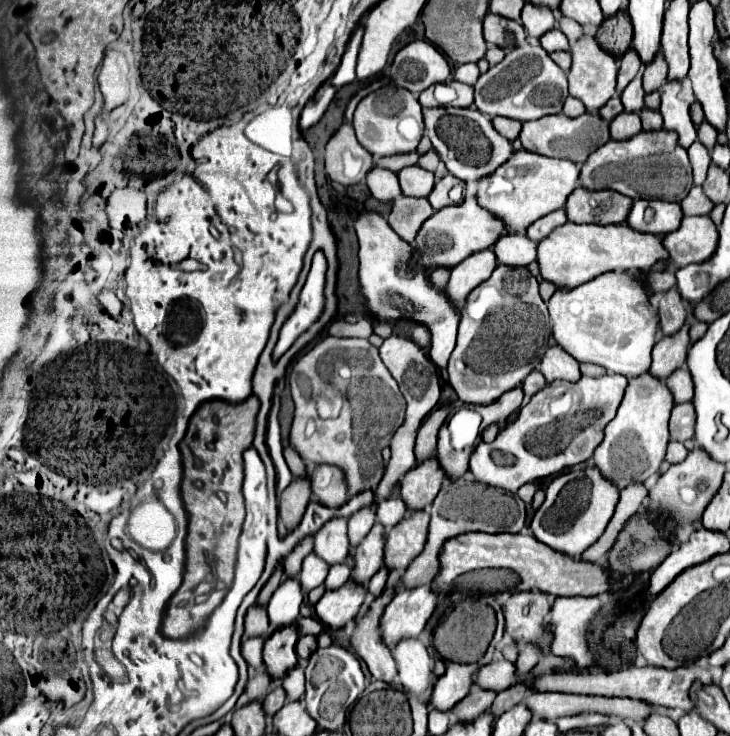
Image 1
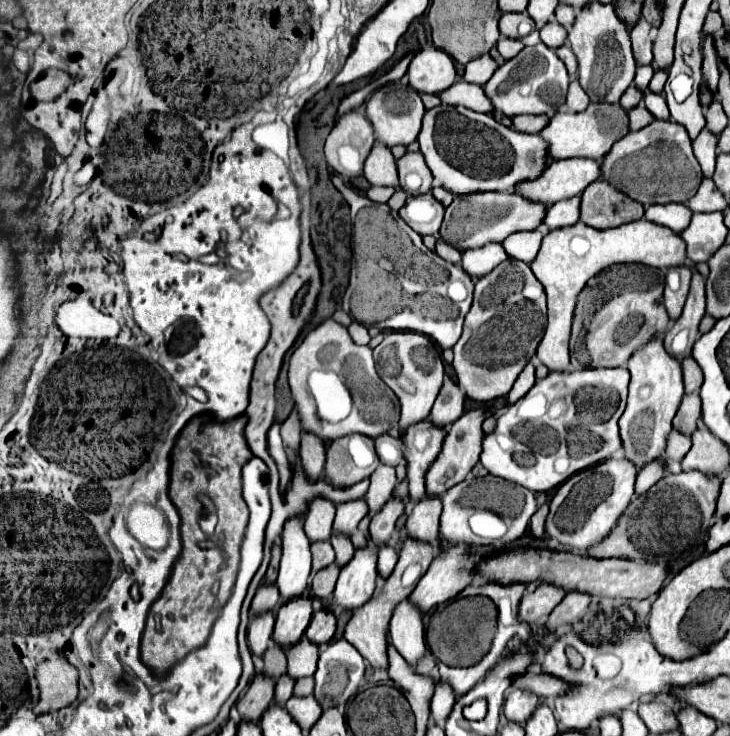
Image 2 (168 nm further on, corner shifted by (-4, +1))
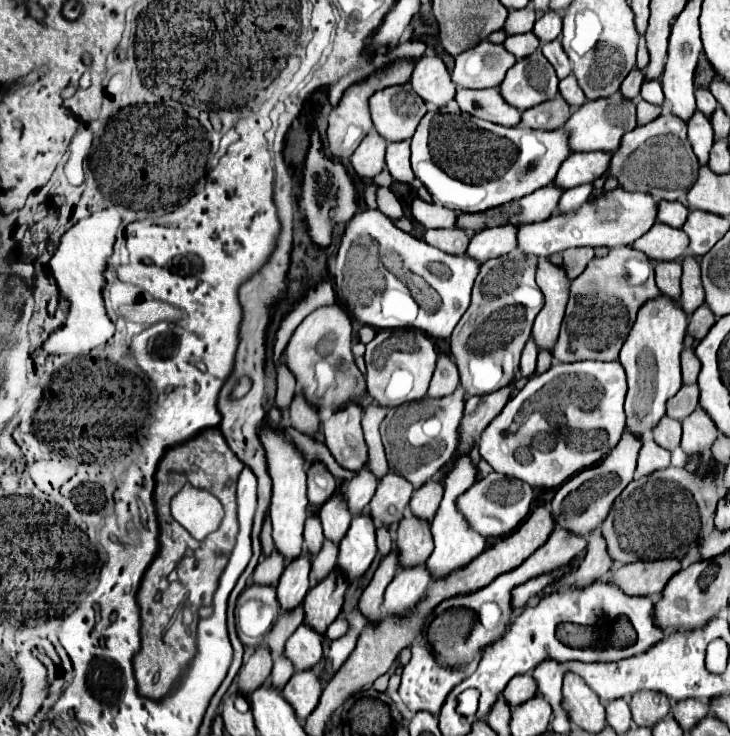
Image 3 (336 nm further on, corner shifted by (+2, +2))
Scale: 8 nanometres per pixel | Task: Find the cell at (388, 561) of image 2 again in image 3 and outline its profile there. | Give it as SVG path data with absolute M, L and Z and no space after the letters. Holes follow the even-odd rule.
M378 528L378 530L376 530L376 536L378 536L378 552L380 552L380 556L384 558L384 556L388 556L390 550L392 550L390 534L388 534L386 528Z

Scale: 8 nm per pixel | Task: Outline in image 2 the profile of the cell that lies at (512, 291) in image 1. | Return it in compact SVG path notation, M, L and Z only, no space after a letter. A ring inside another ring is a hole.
M506 259L476 281L474 295L490 297L474 299L476 303L464 321L464 333L454 347L452 367L466 395L478 403L486 403L504 397L524 365L534 357L546 327L546 293L528 263Z

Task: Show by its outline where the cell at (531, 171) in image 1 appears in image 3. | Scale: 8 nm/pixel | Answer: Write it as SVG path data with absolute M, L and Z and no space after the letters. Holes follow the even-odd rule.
M608 152L570 154L558 168L554 186L558 186L560 190L568 190L568 188L576 188L580 184L594 184L594 180L606 172L610 156L612 154L608 154Z

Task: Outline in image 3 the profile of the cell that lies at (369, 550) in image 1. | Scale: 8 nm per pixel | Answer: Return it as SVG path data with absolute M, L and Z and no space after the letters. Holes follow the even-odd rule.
M386 474L376 488L376 494L368 506L368 514L374 520L374 526L390 526L400 522L404 508L412 498L412 484L400 474Z

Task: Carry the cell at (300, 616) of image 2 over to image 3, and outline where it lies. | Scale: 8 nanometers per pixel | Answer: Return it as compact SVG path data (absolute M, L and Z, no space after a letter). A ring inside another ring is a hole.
M300 556L300 560L286 566L282 580L276 588L278 602L284 612L290 612L290 610L298 608L298 604L304 602L304 598L310 590L308 574L310 574L310 558L308 556Z

